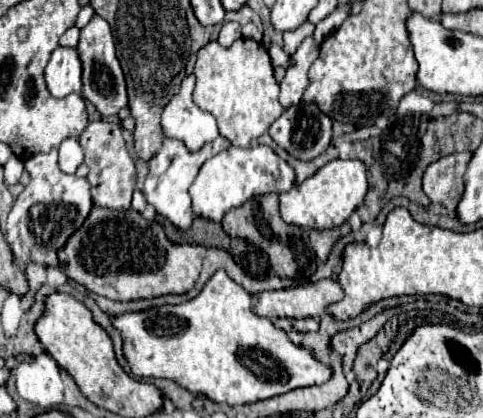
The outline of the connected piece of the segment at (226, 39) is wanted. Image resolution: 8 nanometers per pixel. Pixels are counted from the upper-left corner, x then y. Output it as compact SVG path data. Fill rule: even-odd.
M223 23L223 27L221 27L221 31L219 31L219 43L223 45L223 47L229 47L235 39L239 39L241 37L241 25L239 23Z

